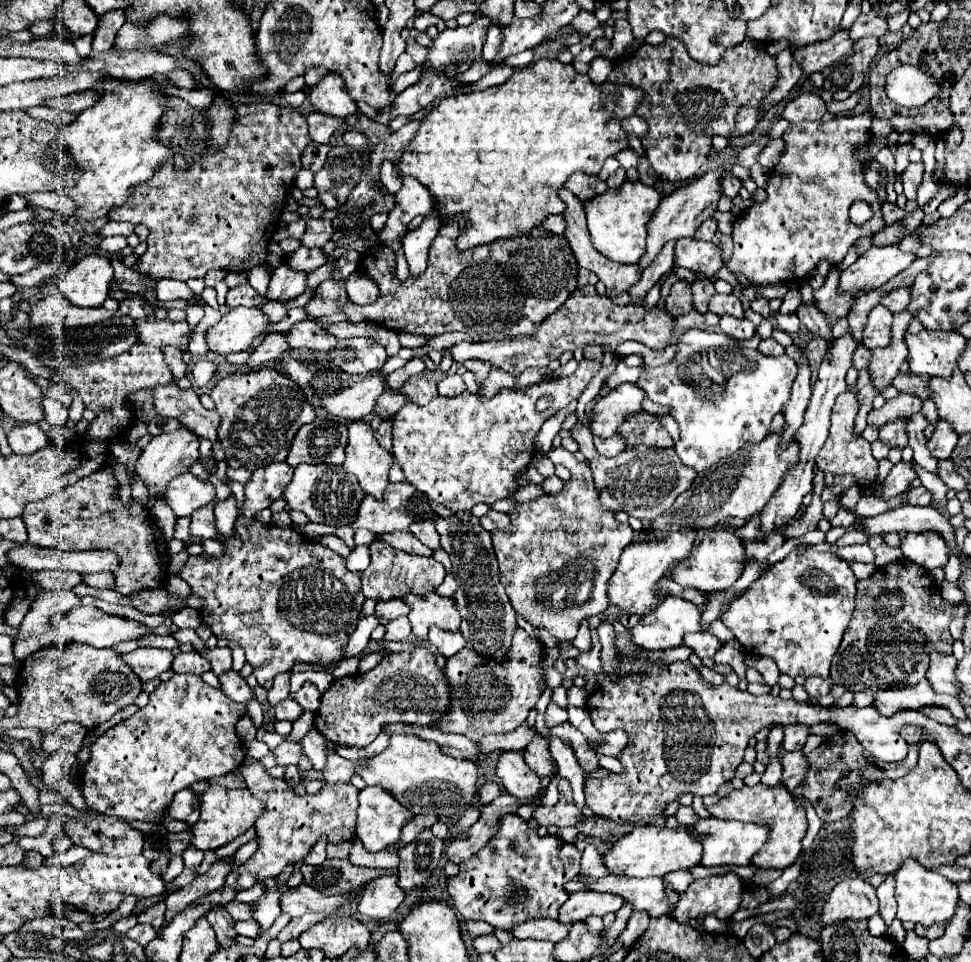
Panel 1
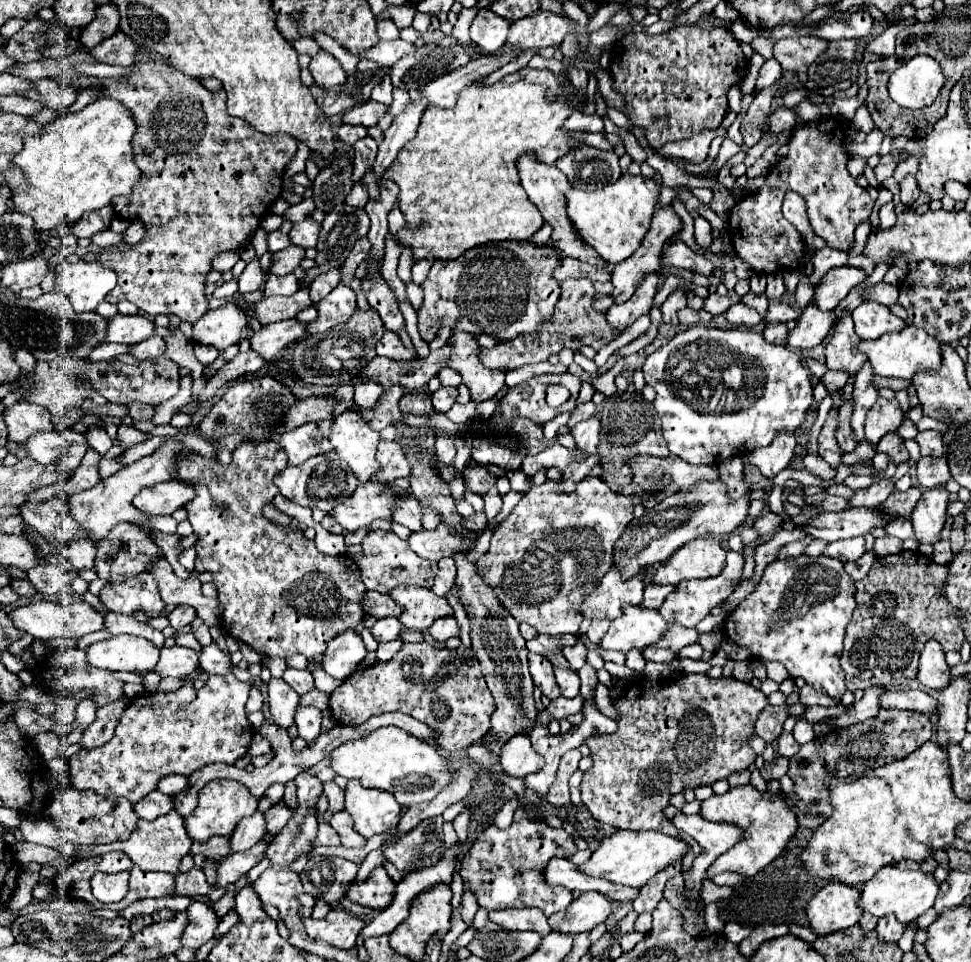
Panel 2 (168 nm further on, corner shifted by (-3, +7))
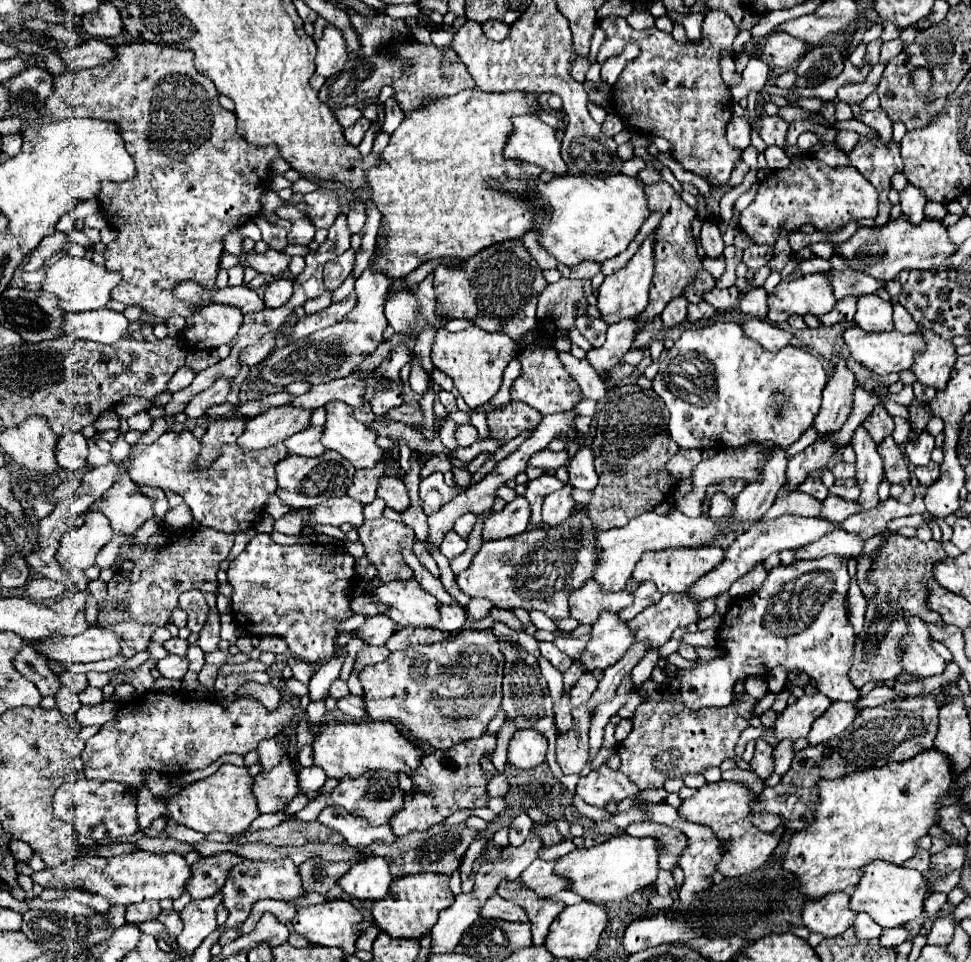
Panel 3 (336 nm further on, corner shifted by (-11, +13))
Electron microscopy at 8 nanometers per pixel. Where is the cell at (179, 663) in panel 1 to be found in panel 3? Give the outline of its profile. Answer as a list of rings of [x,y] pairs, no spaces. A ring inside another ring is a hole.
[[[168,654],[166,658],[158,660],[156,668],[158,668],[160,676],[164,676],[164,678],[178,678],[180,680],[180,678],[184,678],[184,674],[188,670],[188,658],[186,656],[180,658],[180,656]]]

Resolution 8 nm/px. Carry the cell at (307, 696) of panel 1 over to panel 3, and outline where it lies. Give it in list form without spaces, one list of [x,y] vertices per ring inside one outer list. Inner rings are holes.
[[[292,656],[292,658],[288,658],[288,666],[292,668],[292,674],[294,674],[296,680],[300,680],[302,684],[308,684],[308,680],[312,676],[312,668],[310,668],[308,662]]]

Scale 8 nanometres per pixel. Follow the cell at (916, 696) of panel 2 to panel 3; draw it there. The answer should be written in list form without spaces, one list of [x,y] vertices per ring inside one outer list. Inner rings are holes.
[[[878,684],[872,692],[868,692],[866,696],[860,696],[856,700],[856,704],[860,704],[860,708],[868,708],[868,706],[880,706],[888,700],[900,700],[900,698],[904,698],[904,696],[898,696],[892,688],[888,688],[884,684]]]

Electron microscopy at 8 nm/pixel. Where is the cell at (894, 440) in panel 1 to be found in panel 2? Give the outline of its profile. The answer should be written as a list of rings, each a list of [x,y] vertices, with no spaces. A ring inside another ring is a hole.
[[[898,432],[884,434],[884,438],[880,438],[878,442],[878,452],[886,452],[888,456],[892,456],[896,464],[908,460],[908,450],[904,446],[904,440],[898,436]]]

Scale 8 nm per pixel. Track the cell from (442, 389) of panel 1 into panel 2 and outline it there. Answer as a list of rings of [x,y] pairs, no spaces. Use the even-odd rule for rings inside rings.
[[[440,386],[434,394],[432,394],[432,404],[436,410],[440,412],[448,412],[452,408],[452,404],[456,402],[458,396],[458,388],[452,386]]]

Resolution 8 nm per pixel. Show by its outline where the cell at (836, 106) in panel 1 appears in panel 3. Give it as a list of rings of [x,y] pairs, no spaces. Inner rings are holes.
[[[778,32],[766,40],[762,50],[758,52],[758,58],[772,68],[790,68],[804,56],[804,52],[806,52],[806,44],[802,40]]]

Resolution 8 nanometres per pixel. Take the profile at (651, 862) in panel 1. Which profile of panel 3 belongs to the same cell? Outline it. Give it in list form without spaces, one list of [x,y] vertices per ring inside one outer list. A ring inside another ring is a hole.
[[[614,836],[598,846],[574,850],[558,858],[554,872],[568,880],[568,890],[594,904],[620,902],[654,884],[658,876],[658,846],[652,838]]]

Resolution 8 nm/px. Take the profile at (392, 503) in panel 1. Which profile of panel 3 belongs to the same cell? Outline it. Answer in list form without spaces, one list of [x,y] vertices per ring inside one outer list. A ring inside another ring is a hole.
[[[350,496],[328,498],[324,504],[318,504],[316,508],[310,508],[310,520],[304,526],[312,530],[316,524],[340,526],[344,522],[350,522],[354,526],[362,526],[362,522],[364,522],[362,504],[358,504]]]

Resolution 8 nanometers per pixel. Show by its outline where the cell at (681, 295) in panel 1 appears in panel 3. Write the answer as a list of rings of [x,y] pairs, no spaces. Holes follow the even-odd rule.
[[[682,296],[674,298],[674,300],[666,306],[666,310],[662,312],[664,328],[674,328],[674,326],[684,324],[684,322],[686,322],[686,314],[688,314],[686,308],[688,308],[688,302],[686,302]]]

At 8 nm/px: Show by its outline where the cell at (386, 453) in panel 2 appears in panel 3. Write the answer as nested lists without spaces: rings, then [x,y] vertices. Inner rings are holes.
[[[378,462],[376,468],[370,470],[356,470],[354,474],[354,484],[350,486],[348,494],[354,496],[354,500],[358,500],[360,504],[370,504],[376,498],[376,484],[378,478],[384,474],[388,462]]]

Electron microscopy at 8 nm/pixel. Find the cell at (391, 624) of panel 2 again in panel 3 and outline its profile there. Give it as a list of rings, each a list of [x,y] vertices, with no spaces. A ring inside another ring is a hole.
[[[378,614],[378,616],[366,618],[366,622],[360,628],[356,628],[352,634],[356,638],[364,640],[366,644],[382,646],[382,644],[386,644],[388,636],[392,636],[394,630],[396,630],[396,624],[392,620],[388,620],[388,616]]]

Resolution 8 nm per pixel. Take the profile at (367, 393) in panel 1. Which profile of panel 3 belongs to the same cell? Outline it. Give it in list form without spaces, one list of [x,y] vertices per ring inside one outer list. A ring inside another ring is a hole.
[[[280,406],[270,408],[266,414],[260,414],[256,418],[250,418],[246,422],[244,434],[236,440],[242,452],[252,450],[264,450],[278,442],[284,442],[288,436],[300,432],[302,428],[308,428],[312,412],[304,408],[292,408],[292,406]]]

